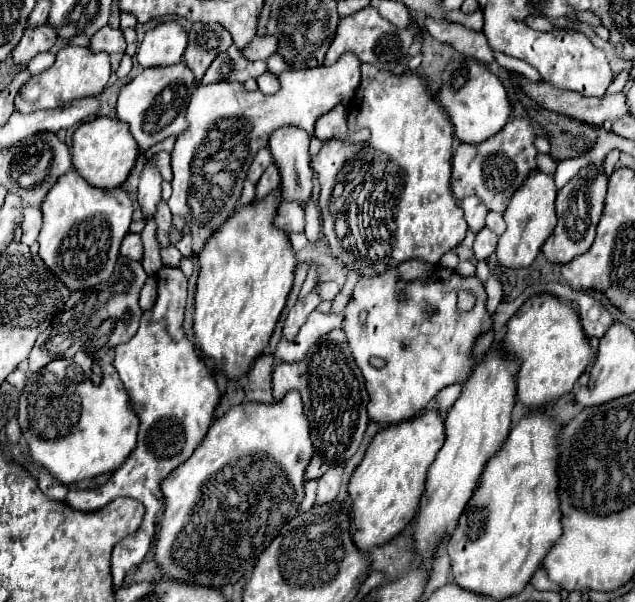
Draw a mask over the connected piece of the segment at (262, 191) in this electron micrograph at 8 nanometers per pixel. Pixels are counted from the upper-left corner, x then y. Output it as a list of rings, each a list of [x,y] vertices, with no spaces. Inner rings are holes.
[[[273,163],[267,167],[267,171],[261,175],[259,183],[257,183],[257,195],[255,199],[265,197],[269,191],[277,189],[281,185],[281,171],[277,171],[277,167],[273,167]]]

